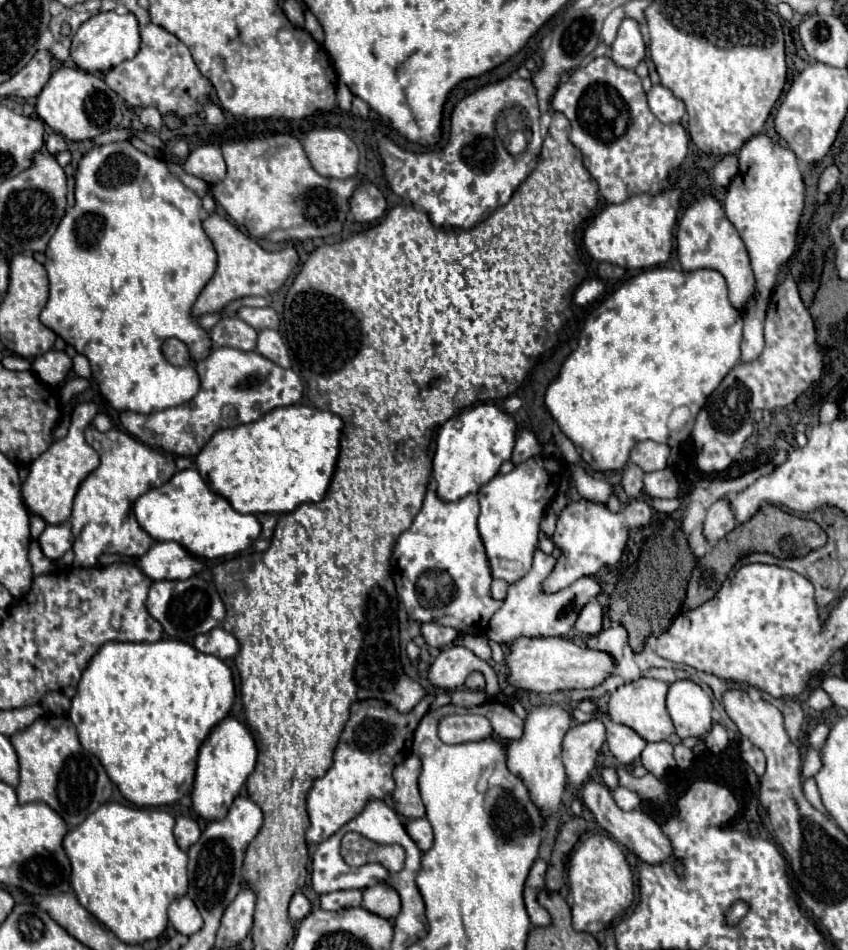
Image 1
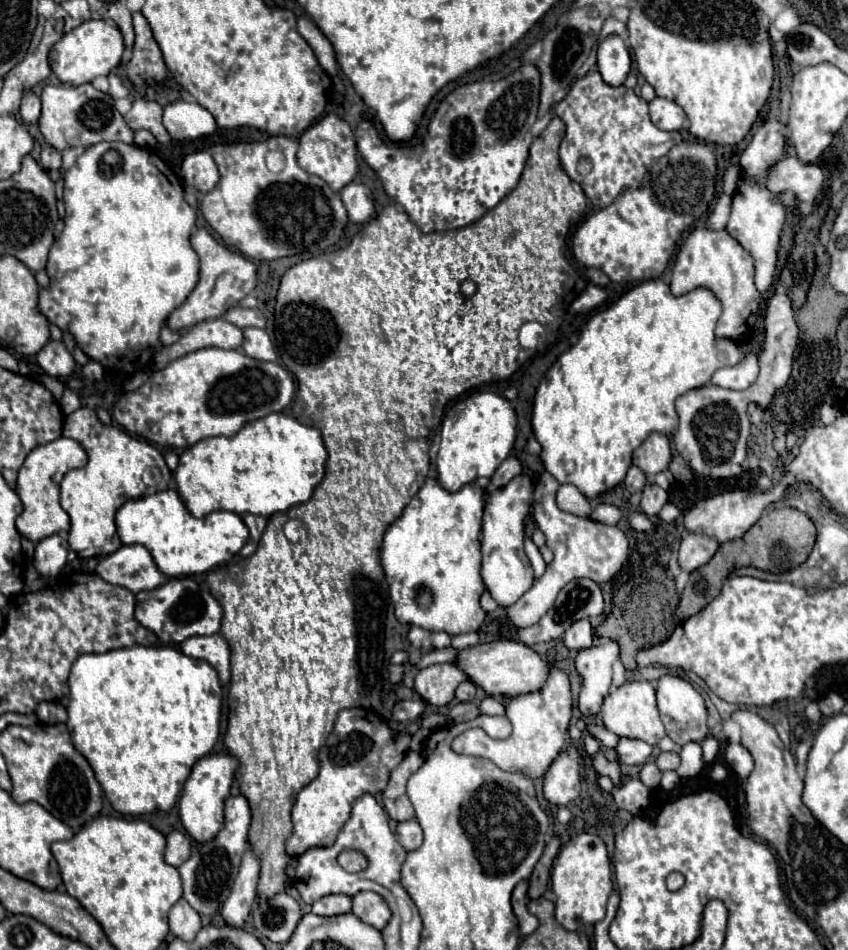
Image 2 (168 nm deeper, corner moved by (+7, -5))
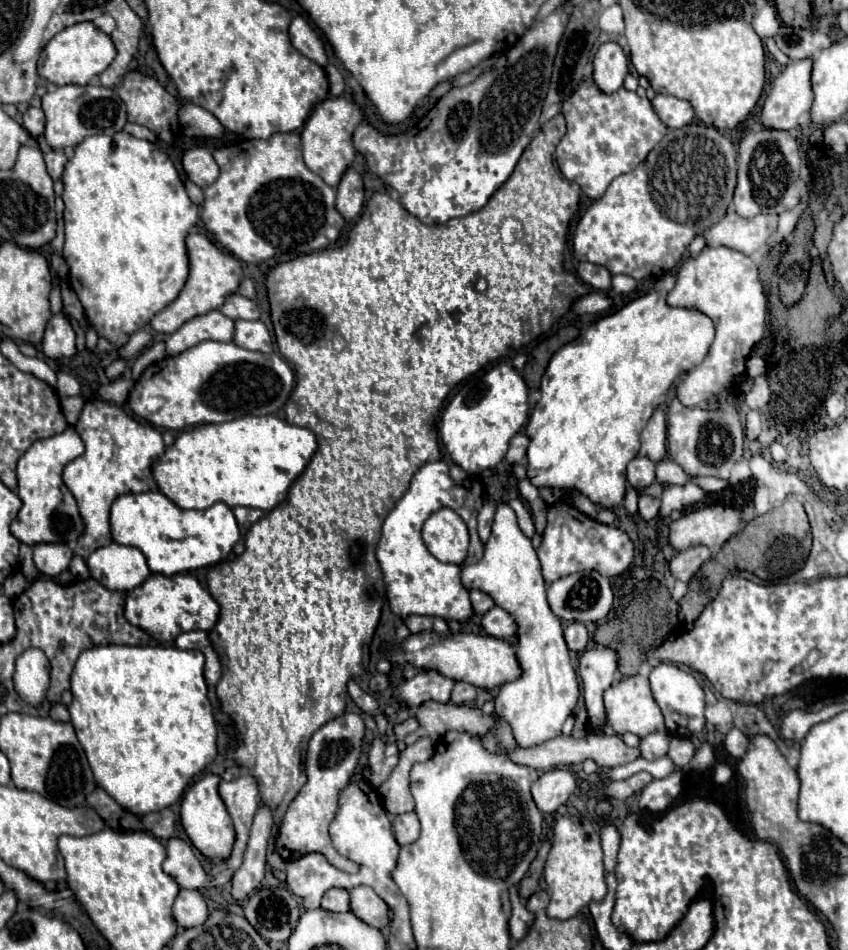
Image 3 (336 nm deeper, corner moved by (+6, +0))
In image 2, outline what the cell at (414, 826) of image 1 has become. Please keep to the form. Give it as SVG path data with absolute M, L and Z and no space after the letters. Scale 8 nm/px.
M407 820L407 822L399 822L397 830L395 830L395 836L399 840L399 844L411 852L411 850L417 850L423 842L423 830L419 826L417 820Z

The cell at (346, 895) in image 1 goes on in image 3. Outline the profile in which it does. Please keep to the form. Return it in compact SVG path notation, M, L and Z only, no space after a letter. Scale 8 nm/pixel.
M328 889L328 893L324 893L322 897L322 909L326 911L348 911L350 909L350 895L346 889Z

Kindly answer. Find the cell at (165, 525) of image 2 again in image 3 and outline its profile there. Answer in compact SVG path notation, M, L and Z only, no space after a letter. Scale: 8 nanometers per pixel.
M160 491L120 495L112 503L110 531L116 543L140 549L152 573L160 573L166 577L224 561L240 537L234 513L228 505L214 503L212 507L202 511L186 511L176 507Z

